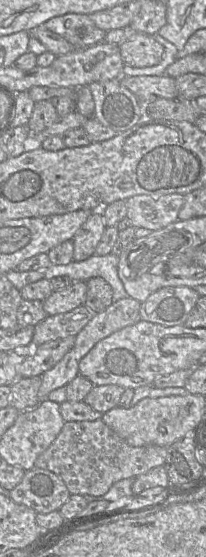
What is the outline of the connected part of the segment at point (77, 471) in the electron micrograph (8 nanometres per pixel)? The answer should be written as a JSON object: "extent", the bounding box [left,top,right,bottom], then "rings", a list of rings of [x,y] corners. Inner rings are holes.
{"extent":[35,419,166,495],"rings":[[[101,419],[65,422],[55,441],[35,461],[35,467],[60,477],[70,494],[104,495],[117,481],[135,478],[166,461],[166,447],[132,447],[103,423]]]}

